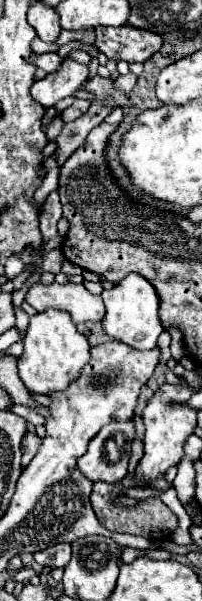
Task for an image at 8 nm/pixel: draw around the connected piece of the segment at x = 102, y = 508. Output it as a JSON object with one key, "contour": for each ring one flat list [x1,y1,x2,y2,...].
{"contour":[[133,417,133,425,135,425,135,439,133,439,133,447,131,447,131,465,129,465,129,475,117,483,117,485,105,485,105,483,95,483,93,485,93,493,91,493,91,505,95,509,95,515,97,519,101,521,103,527,107,527,109,531,117,531,117,533,131,533,131,535,139,535,139,537,145,537,145,539,151,539,151,541,159,541,159,539,167,539,173,535,175,527,177,527,177,515,173,515,165,505,139,505,135,509,121,509,121,507,115,507,111,505,111,501,119,495,119,489,121,487,127,487,131,485,131,479,133,479,133,469,137,465,137,461,141,459,141,453,143,453,143,419,141,417]]}

